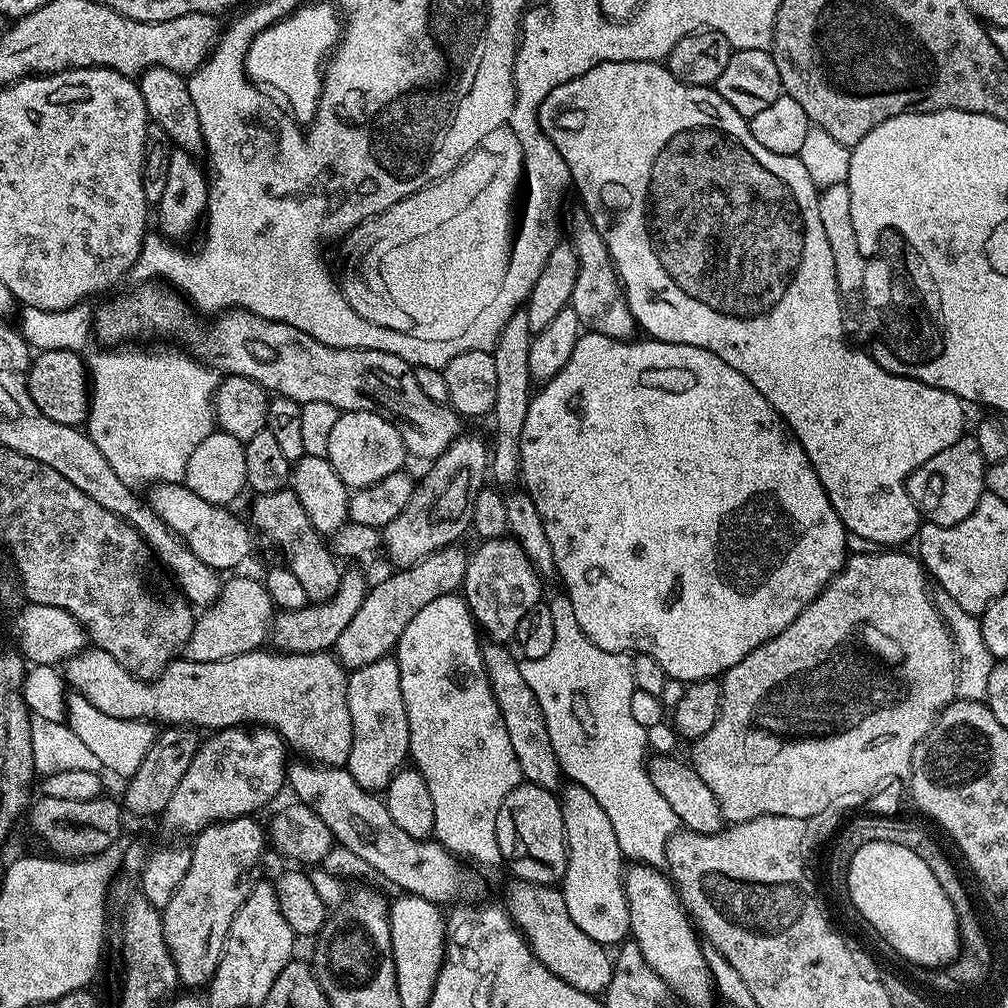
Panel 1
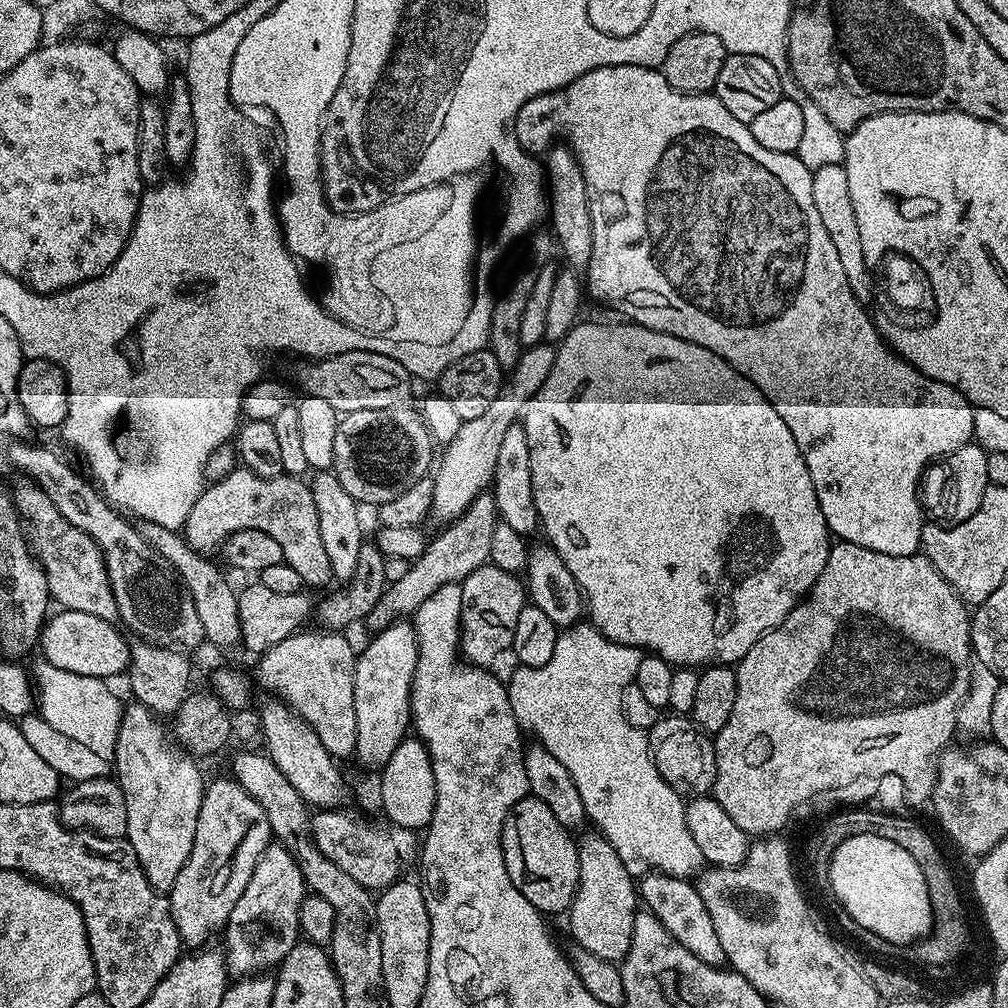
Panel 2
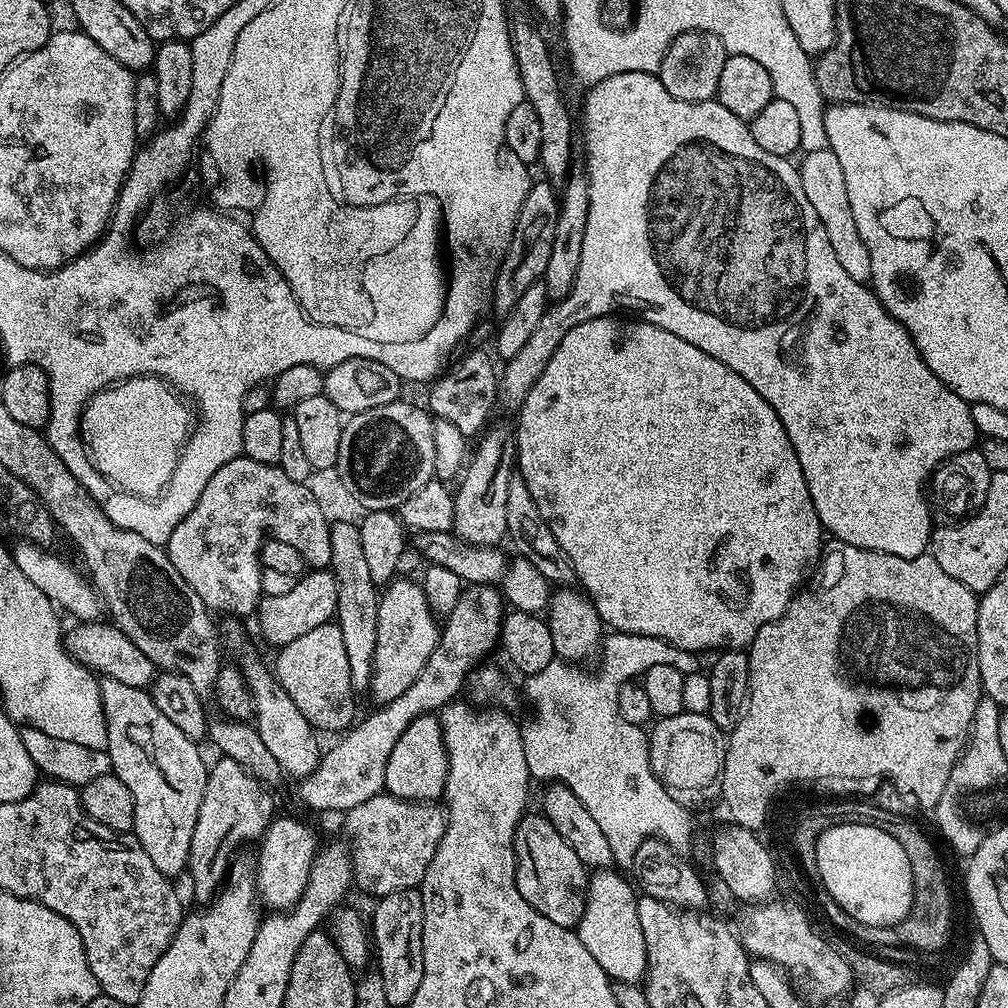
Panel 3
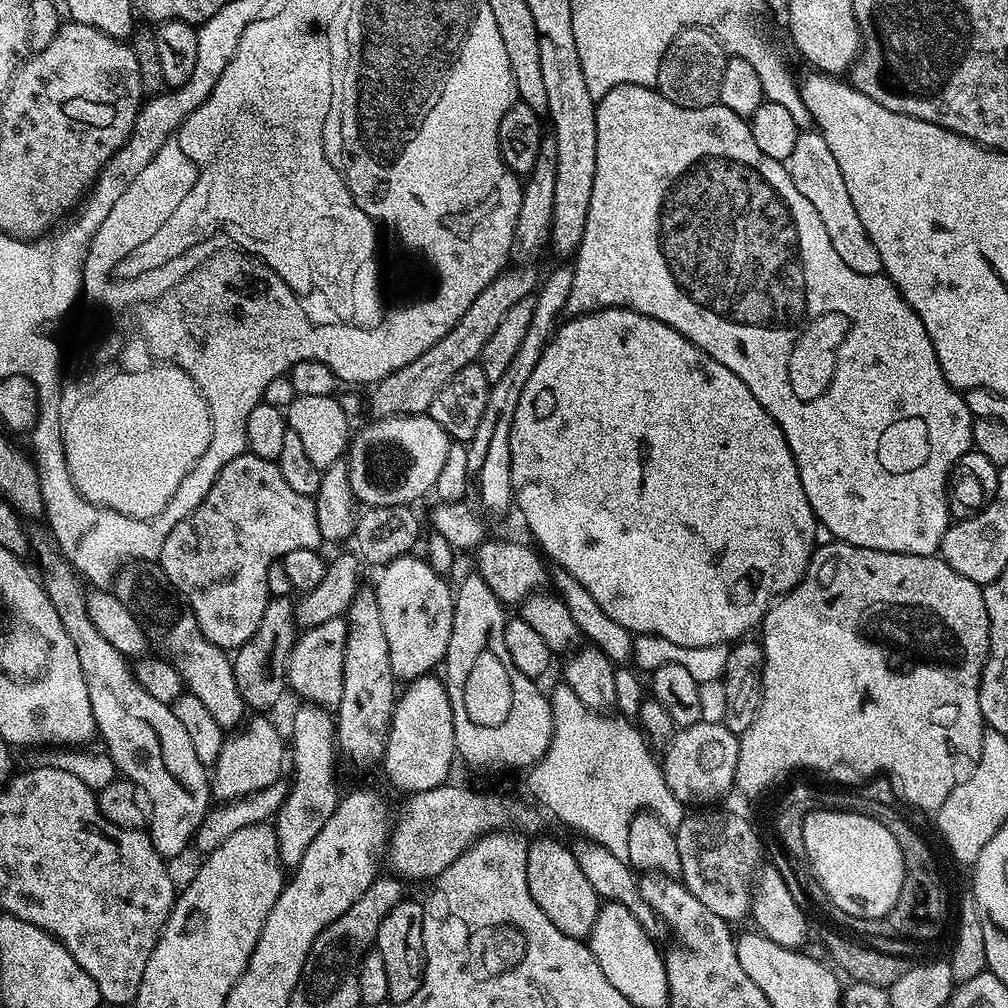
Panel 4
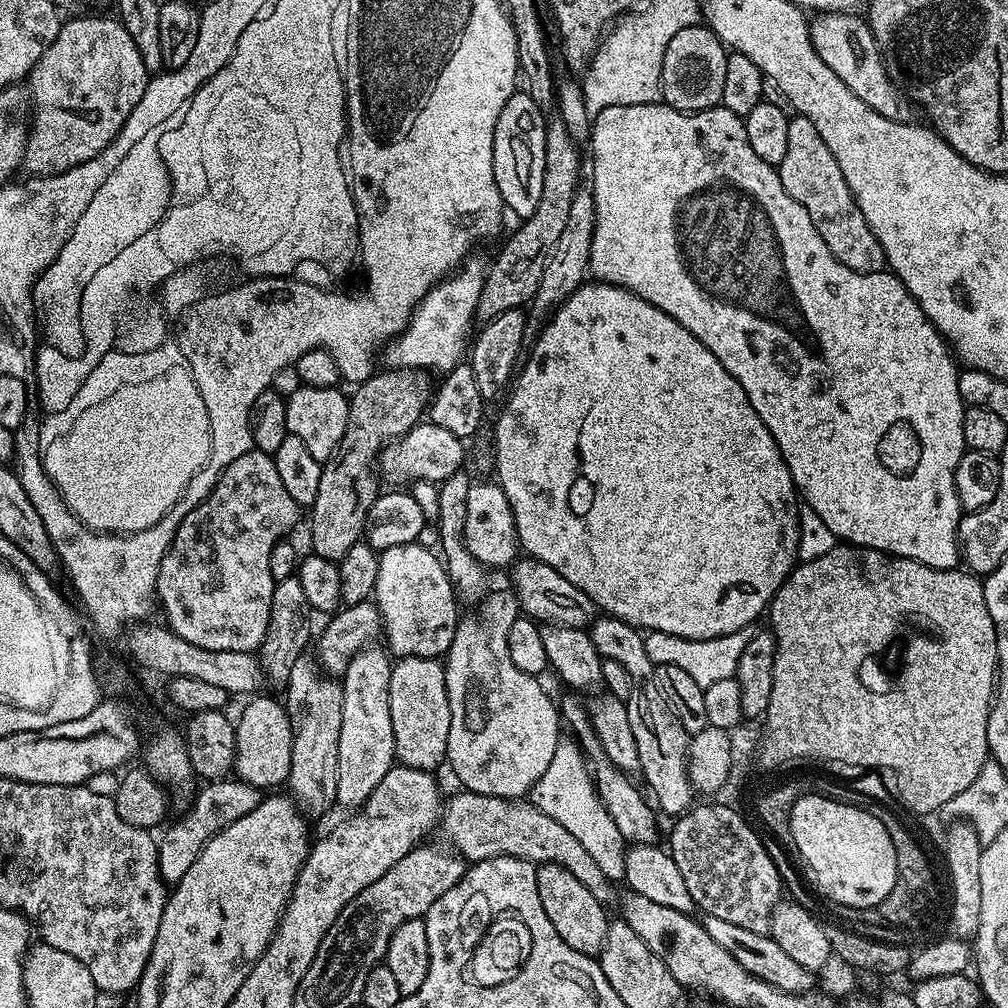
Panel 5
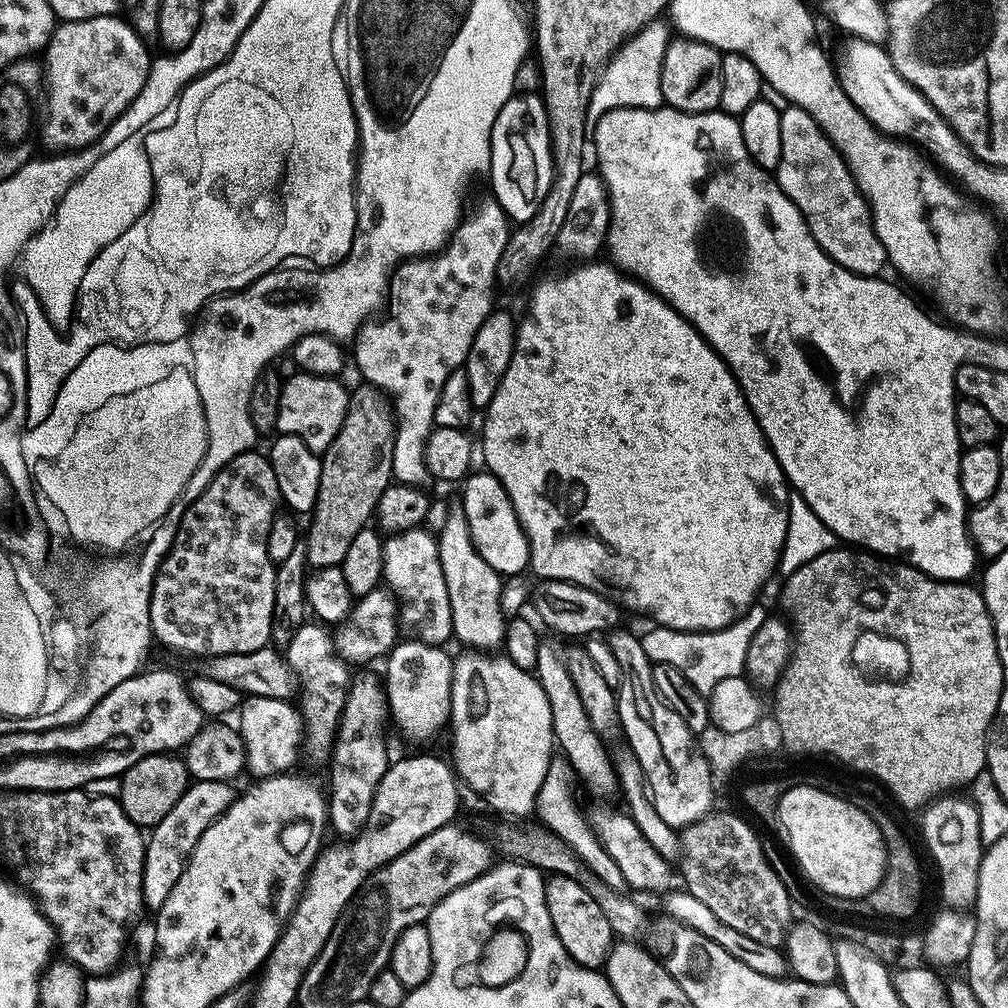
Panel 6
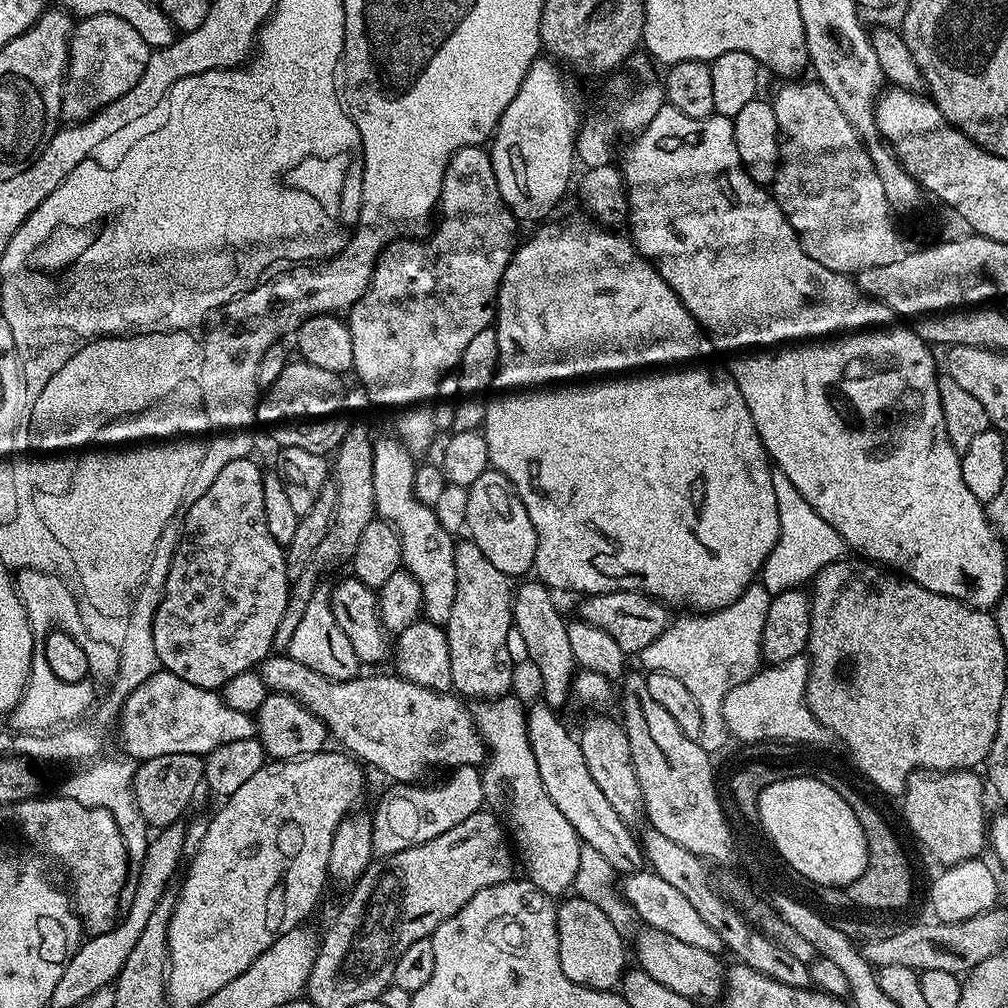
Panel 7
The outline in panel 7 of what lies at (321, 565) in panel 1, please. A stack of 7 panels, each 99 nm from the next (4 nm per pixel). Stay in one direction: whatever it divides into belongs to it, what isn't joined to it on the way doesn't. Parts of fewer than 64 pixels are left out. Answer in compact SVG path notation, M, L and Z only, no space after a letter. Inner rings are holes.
M248 456L229 462L226 466L222 466L218 478L214 478L214 482L210 482L210 490L206 490L206 494L202 494L202 498L198 498L198 502L187 505L182 516L180 539L170 562L170 570L166 574L164 592L160 595L160 604L154 614L152 629L154 630L154 650L159 667L170 674L178 674L178 678L182 678L194 686L218 690L230 682L235 675L255 669L260 661L266 659L273 651L274 630L278 630L278 621L281 620L282 614L286 614L290 569L286 566L286 558L284 557L285 545L274 542L274 537L266 527L266 509L262 506L263 477L262 468L259 468Z

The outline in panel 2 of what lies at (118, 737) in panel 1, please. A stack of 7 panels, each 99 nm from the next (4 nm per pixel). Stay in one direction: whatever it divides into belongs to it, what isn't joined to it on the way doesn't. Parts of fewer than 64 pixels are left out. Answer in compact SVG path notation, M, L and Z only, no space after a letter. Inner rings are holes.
M40 662L34 672L34 692L38 697L38 714L54 729L87 748L99 757L111 761L116 754L120 719L124 708L120 700L107 688L98 676L70 674L70 670L58 670L58 666Z

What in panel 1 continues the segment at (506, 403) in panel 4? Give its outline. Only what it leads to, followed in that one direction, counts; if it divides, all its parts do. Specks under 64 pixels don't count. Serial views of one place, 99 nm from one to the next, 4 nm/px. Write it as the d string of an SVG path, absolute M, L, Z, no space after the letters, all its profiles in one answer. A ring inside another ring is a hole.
M449 546L422 558L408 568L396 570L386 582L369 588L362 606L358 606L358 614L354 614L354 619L346 626L346 630L342 630L342 634L338 638L334 649L336 659L344 665L345 669L355 670L362 666L370 666L370 662L378 662L382 657L389 655L402 638L403 630L422 606L434 598L455 593L463 585L468 558L469 553L463 552L460 546Z

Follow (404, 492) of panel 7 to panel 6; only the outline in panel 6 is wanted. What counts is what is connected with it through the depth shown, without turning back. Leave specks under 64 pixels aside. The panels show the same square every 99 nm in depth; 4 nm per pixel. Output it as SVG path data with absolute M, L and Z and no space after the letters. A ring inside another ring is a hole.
M421 526L419 528L410 528L405 532L393 532L384 540L384 579L383 583L391 588L397 599L400 601L400 624L406 629L409 637L421 640L427 644L447 645L447 640L453 639L452 634L452 615L450 614L450 593L446 590L446 578L442 578L442 562L438 558L438 546L436 545L437 537L433 535L428 528Z

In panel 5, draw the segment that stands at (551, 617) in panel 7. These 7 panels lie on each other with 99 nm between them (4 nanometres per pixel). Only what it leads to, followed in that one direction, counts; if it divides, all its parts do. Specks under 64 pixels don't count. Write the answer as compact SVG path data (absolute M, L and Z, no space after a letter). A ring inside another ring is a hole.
M568 694L564 701L559 701L559 717L565 725L572 727L571 735L580 746L580 751L584 753L588 761L588 774L592 778L592 784L596 788L596 793L600 796L600 800L606 806L606 810L610 814L610 818L614 818L614 822L618 826L618 834L629 845L634 844L656 844L656 816L653 805L646 799L645 793L635 788L631 784L629 777L612 765L610 758L606 758L606 754L602 750L602 746L598 742L598 738L594 734L592 724L588 720L588 710L583 703L579 704L577 697Z

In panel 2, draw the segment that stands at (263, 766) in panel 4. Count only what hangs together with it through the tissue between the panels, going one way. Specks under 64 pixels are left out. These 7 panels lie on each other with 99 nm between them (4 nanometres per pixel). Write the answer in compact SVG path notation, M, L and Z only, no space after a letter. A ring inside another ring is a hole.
M235 778L227 779L213 784L211 781L205 787L190 858L186 858L186 866L182 866L171 892L167 893L181 945L189 944L192 950L203 949L211 941L208 939L212 932L219 933L227 925L230 910L242 898L258 858L262 858L274 840L266 810Z

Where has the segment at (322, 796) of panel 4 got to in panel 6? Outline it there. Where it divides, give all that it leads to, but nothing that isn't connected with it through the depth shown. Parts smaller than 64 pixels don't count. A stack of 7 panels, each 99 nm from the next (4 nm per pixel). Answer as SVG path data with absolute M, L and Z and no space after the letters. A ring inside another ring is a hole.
M320 622L304 623L286 641L286 659L302 689L298 708L304 718L306 748L316 756L323 752L324 755L331 753L336 743L336 729L340 727L340 715L344 712L344 703L348 697L350 666L336 652L333 633Z

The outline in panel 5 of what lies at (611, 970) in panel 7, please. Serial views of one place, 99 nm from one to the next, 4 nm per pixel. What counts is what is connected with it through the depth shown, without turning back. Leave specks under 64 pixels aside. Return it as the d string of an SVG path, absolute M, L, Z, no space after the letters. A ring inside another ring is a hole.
M557 864L539 865L536 869L536 881L538 882L538 898L542 898L542 910L546 910L546 918L550 918L554 930L558 930L558 938L562 938L562 942L566 942L570 950L578 950L578 954L586 954L593 958L599 957L602 946L606 942L610 923L610 916L604 913L607 912L605 905L600 904L598 898L594 898L594 894L590 894L590 890L586 890L586 886L578 882L578 878L574 878L570 870Z

